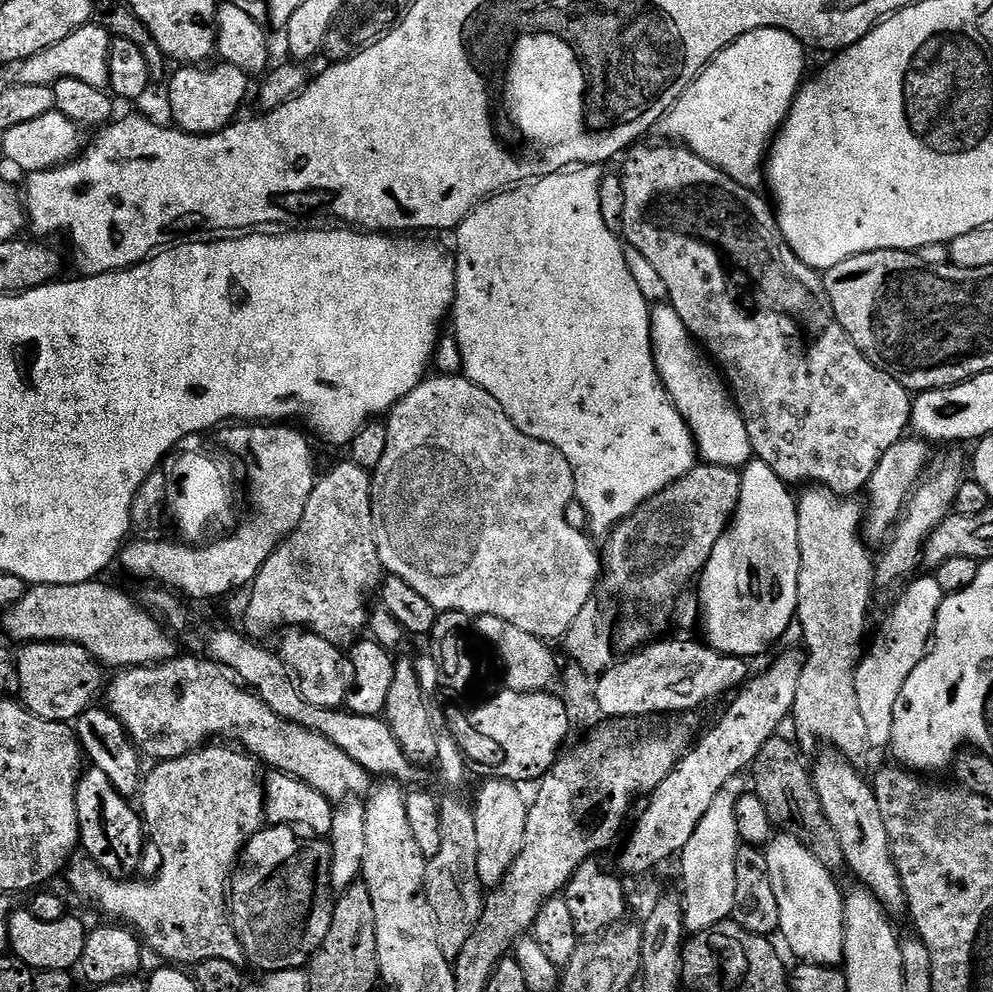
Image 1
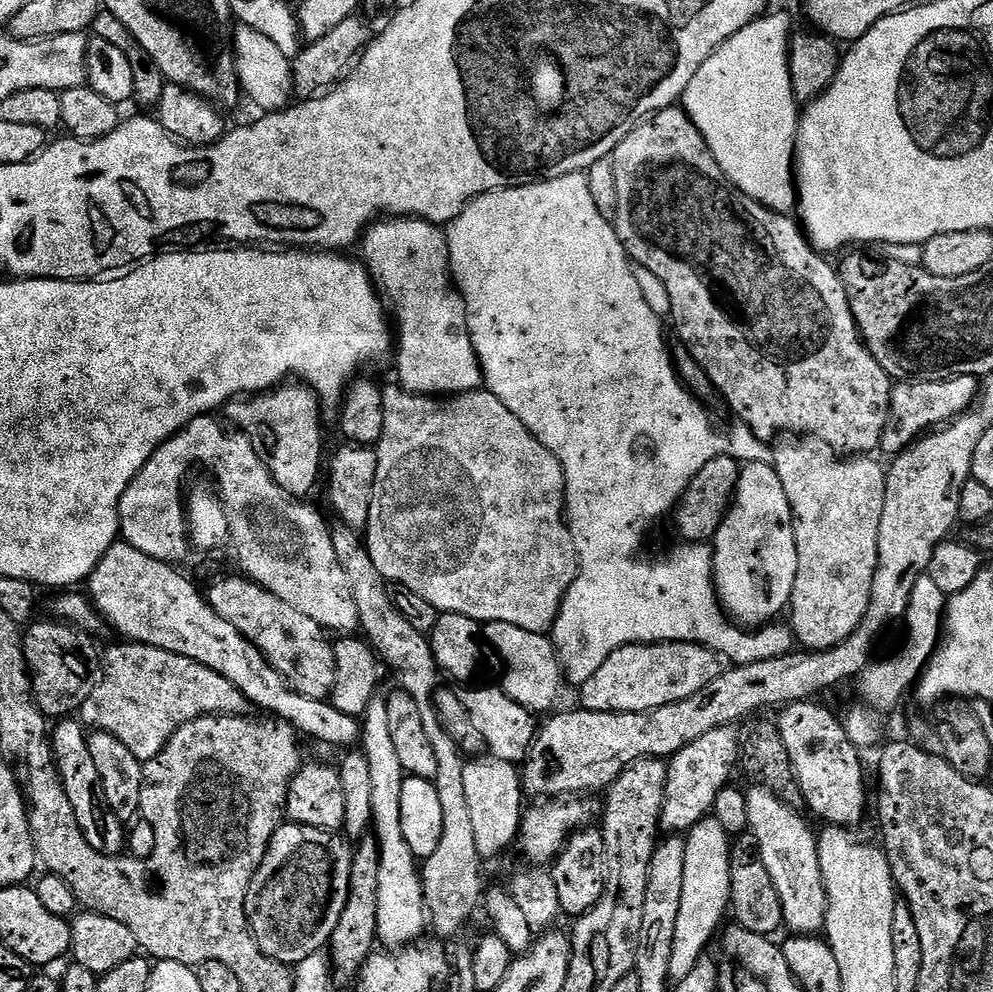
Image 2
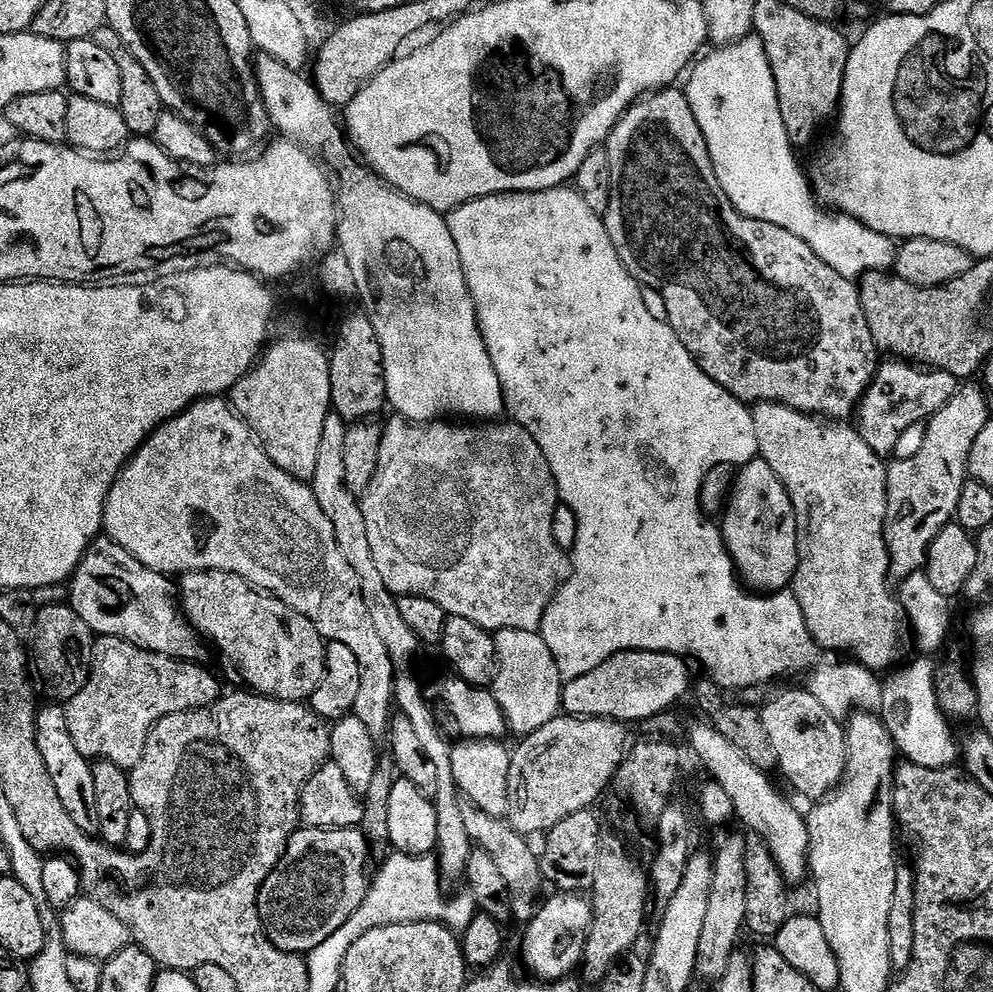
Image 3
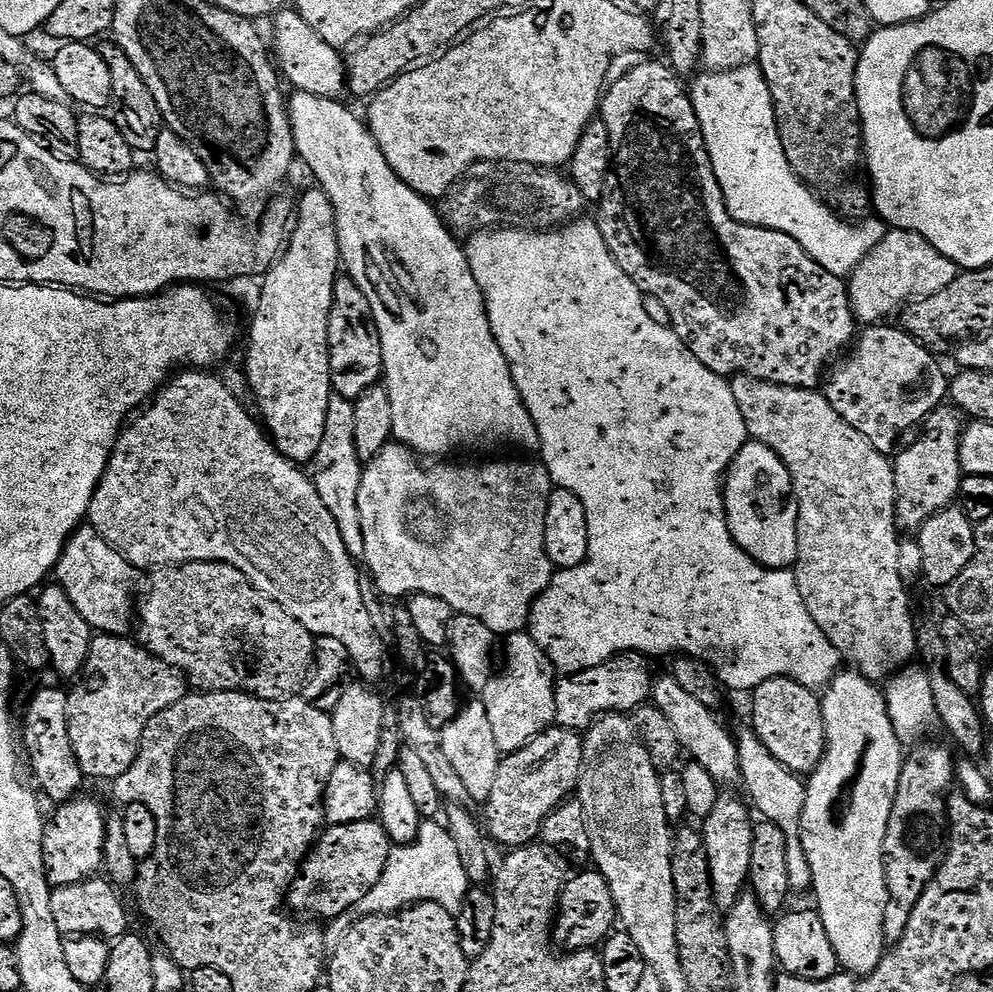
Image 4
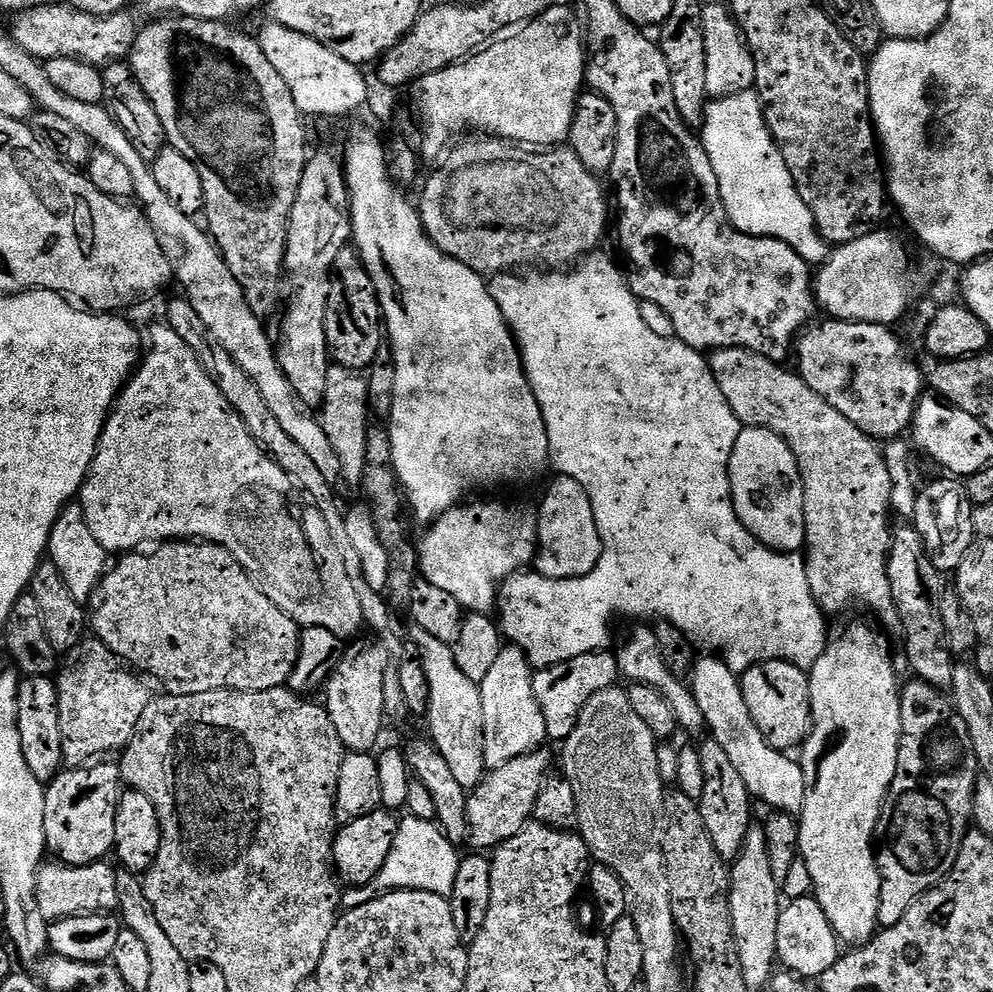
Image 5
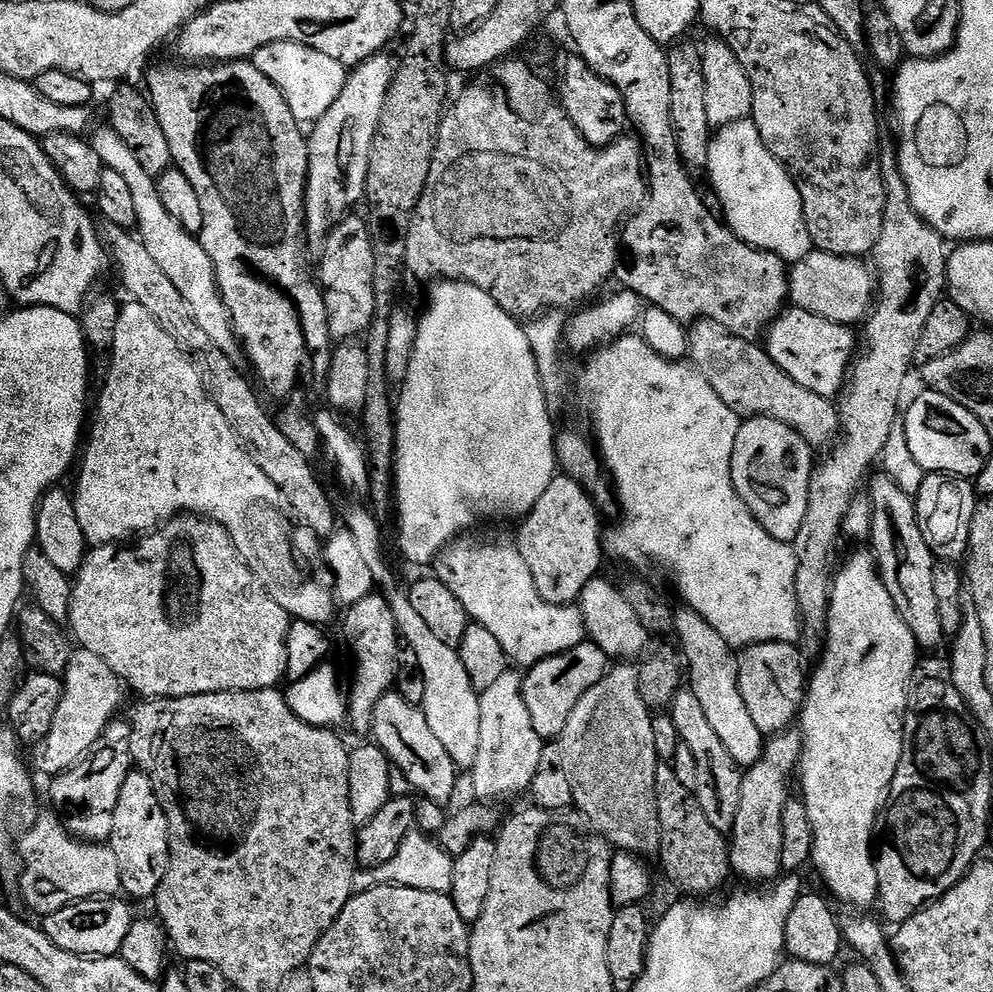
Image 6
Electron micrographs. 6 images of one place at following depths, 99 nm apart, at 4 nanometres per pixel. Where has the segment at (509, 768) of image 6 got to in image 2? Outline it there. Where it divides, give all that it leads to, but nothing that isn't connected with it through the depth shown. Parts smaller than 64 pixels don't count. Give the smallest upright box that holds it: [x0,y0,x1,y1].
[483,622,562,714]

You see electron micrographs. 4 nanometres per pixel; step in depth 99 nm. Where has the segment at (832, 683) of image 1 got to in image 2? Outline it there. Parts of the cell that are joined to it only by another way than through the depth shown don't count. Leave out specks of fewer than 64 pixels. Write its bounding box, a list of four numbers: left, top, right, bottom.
[774,438,886,652]

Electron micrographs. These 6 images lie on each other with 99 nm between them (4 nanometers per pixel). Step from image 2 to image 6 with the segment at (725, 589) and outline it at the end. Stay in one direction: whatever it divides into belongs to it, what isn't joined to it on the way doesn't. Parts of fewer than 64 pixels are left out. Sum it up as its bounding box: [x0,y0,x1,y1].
[732,416,814,544]

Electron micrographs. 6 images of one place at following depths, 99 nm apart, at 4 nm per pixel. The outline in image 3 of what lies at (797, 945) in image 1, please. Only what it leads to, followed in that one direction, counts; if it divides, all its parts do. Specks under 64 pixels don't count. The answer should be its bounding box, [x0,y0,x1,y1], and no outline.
[688,723,810,886]

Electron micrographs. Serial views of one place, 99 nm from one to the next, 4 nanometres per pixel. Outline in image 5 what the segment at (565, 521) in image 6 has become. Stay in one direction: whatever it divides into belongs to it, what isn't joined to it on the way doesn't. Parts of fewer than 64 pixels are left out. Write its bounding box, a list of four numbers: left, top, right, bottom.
[535,475,601,580]

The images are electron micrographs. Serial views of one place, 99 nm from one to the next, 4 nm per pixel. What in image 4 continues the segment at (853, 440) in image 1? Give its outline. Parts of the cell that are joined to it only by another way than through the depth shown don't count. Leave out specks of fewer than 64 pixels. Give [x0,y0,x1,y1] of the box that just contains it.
[594,60,858,389]

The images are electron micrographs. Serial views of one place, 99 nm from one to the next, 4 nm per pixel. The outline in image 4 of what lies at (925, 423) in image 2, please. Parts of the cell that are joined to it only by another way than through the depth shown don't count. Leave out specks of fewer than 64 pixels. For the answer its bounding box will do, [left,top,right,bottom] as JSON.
[826,322,950,454]

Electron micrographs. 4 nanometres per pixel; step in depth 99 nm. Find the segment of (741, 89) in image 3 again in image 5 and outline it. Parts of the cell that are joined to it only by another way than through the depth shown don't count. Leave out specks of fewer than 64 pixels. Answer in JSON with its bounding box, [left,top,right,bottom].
[702,91,830,266]

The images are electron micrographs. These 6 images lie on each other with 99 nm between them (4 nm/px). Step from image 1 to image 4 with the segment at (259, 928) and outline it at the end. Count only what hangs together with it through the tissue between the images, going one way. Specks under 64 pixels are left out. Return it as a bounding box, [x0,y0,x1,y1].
[286,818,393,922]

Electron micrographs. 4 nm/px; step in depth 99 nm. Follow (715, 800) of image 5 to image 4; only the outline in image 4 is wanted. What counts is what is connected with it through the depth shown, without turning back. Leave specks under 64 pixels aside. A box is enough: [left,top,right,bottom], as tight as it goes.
[702,791,754,910]

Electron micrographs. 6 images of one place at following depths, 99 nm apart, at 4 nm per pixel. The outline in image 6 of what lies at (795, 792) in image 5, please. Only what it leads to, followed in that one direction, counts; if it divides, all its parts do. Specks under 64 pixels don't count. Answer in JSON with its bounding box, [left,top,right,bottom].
[673,606,765,768]

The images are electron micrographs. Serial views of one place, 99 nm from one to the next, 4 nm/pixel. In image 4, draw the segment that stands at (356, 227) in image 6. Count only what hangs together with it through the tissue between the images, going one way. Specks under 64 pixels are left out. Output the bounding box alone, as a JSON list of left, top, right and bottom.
[328,275,386,402]

